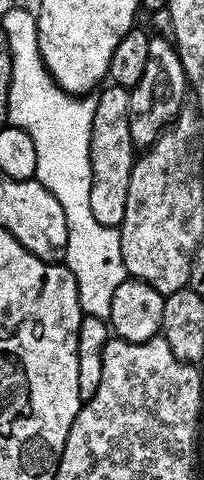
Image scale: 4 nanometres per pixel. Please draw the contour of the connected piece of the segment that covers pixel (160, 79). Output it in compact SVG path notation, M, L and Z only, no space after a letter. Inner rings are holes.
M157 34L151 35L148 42L148 63L140 82L130 89L128 98L128 130L132 130L132 142L135 149L145 150L160 138L168 125L177 118L188 100L188 81L186 71L180 62L178 47L173 39ZM186 100L186 101L185 101Z

